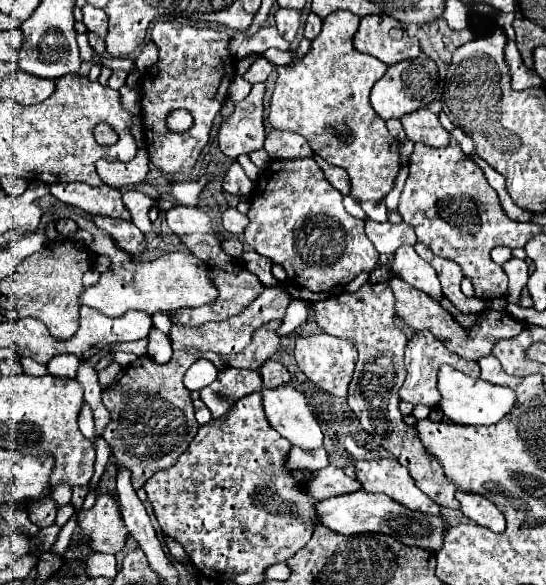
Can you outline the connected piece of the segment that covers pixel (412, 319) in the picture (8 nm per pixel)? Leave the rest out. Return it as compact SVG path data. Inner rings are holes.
M391 277L387 281L395 293L395 299L397 299L397 315L413 329L413 331L421 331L421 329L429 329L449 351L465 357L465 359L471 359L471 361L479 361L481 357L485 355L491 355L493 347L495 347L495 341L499 339L507 339L507 337L515 337L519 331L521 331L521 323L515 321L509 313L505 311L485 311L481 313L479 317L479 323L465 331L453 317L451 313L447 313L437 301L433 301L427 293L421 293L419 289L411 287L409 283L397 279L397 277Z

